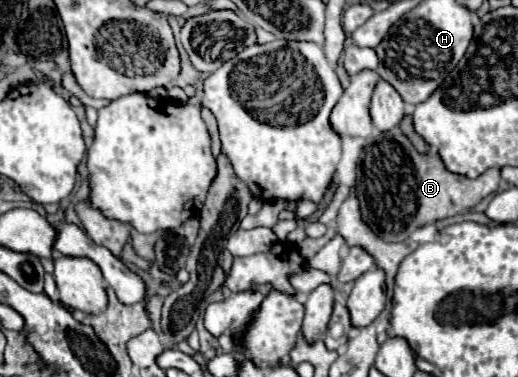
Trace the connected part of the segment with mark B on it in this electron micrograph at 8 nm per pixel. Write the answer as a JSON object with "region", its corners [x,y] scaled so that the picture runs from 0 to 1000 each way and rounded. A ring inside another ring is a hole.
{"region":[[[768,340],[734,355],[730,377],[714,393],[714,408],[695,424],[687,504],[703,584],[745,642],[776,642],[792,631],[803,605],[892,568],[896,557],[919,546],[931,525],[961,504],[961,446],[946,446],[915,477],[884,467],[861,451],[849,414],[811,408]]]}

